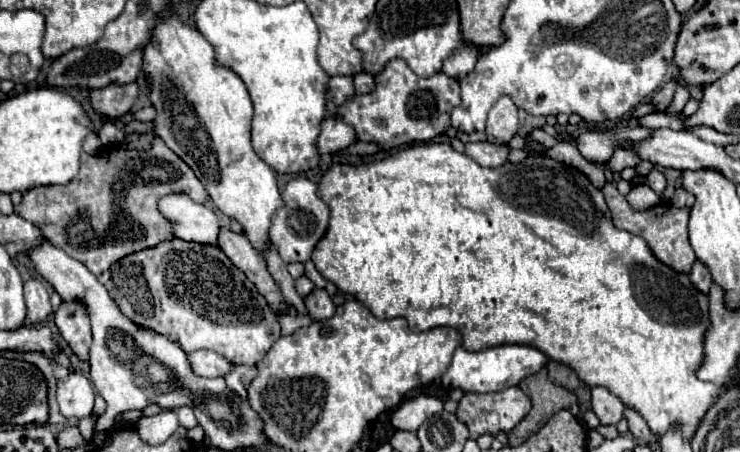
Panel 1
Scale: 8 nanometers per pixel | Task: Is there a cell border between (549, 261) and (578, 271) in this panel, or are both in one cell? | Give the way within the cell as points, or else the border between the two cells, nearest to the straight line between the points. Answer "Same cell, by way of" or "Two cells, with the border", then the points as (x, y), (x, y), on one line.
Same cell, by way of (564, 260)

